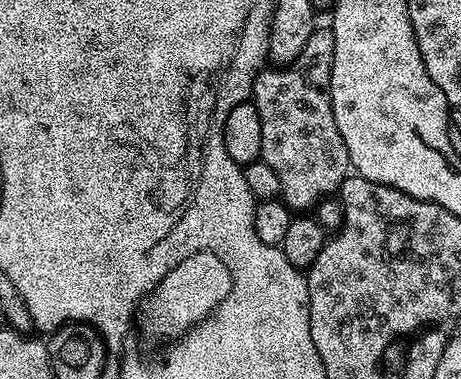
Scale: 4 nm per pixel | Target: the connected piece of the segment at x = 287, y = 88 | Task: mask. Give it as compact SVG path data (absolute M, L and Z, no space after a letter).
M320 26L310 34L302 54L290 65L279 70L259 72L252 87L251 103L256 105L258 118L262 118L262 150L260 159L274 174L278 174L280 196L293 210L312 210L321 200L339 193L340 183L350 174L346 142L338 134L330 98L330 74L334 66L334 34L331 27Z

